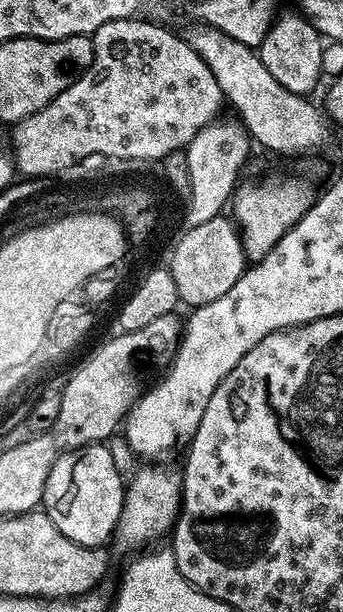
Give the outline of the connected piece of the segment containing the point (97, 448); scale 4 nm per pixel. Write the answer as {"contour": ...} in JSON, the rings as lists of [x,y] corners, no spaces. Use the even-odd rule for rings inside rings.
{"contour":[[[104,443],[84,445],[80,449],[70,449],[67,453],[60,454],[60,458],[52,464],[50,475],[46,479],[44,499],[42,502],[43,512],[48,518],[66,535],[66,539],[74,539],[74,543],[85,547],[100,547],[105,544],[104,540],[111,538],[116,531],[116,524],[120,518],[120,512],[124,506],[125,478],[120,478],[120,469],[116,466],[116,457],[108,450],[109,446]]]}

